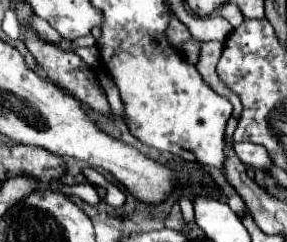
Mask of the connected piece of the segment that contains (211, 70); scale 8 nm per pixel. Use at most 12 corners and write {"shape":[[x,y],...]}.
{"shape":[[203,43],[197,69],[213,89],[233,103],[239,119],[239,97],[219,79],[221,43]]}

